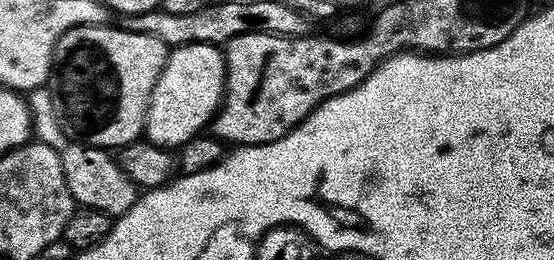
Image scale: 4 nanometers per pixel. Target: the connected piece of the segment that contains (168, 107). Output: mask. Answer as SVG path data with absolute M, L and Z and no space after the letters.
M177 45L168 52L167 62L153 87L147 112L146 140L163 149L174 150L189 139L200 136L210 126L219 106L223 104L223 89L227 85L225 53L217 45Z

